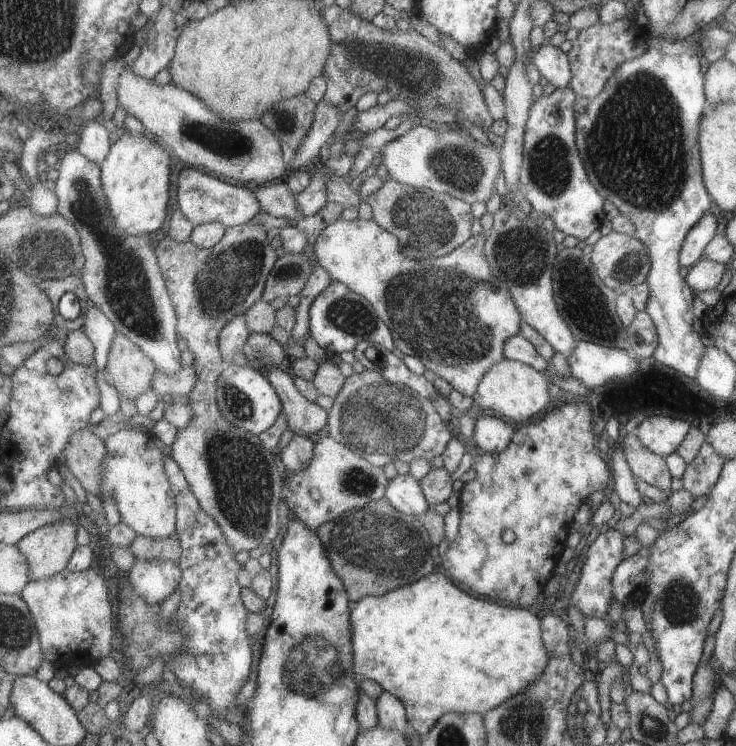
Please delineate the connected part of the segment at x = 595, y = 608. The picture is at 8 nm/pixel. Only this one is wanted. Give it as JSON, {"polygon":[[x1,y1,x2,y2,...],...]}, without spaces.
{"polygon":[[607,528,605,532,598,534,593,543,587,548,580,570,580,577,574,585,569,600,569,606,573,605,578,608,583,619,587,616,605,619,607,606,612,601,610,578,614,568,622,561,621,550,624,537,620,531]]}

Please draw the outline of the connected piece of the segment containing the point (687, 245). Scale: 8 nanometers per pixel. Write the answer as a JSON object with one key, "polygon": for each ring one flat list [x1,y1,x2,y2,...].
{"polygon":[[707,211,689,228,682,240,678,252,678,263,681,267,689,269,701,258,702,250,715,235,715,230,717,230,715,215]]}

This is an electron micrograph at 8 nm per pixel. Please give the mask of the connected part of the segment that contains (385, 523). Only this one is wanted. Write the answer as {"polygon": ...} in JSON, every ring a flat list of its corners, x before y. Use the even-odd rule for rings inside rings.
{"polygon":[[387,497,373,501,363,508,347,511,334,521,322,524,316,532,324,541,334,571,346,583,351,604,358,603,366,596,383,596,402,586,415,584,435,572,435,560,429,548,430,531,420,517,397,510]]}

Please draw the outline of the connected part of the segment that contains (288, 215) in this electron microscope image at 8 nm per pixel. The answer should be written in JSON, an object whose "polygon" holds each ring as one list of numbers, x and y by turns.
{"polygon":[[271,183,254,189,254,193,260,200,262,210,270,215,283,219,294,219,303,215,288,183]]}

